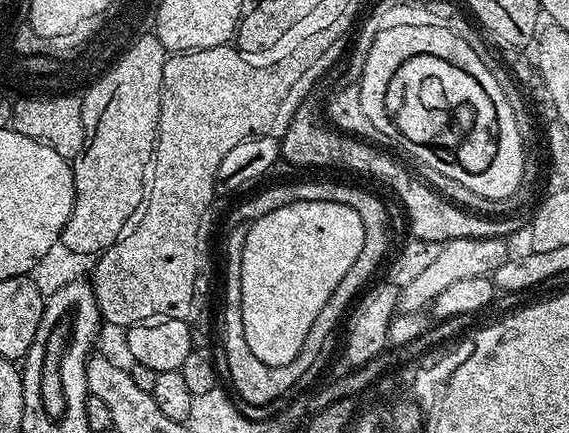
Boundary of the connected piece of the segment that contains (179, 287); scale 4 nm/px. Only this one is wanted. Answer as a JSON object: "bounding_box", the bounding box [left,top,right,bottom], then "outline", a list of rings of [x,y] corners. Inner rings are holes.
{"bounding_box":[91,16,349,330],"outline":[[[340,16],[330,20],[326,28],[320,28],[315,34],[303,38],[287,58],[275,62],[271,66],[251,66],[241,57],[236,47],[224,44],[223,46],[211,46],[207,50],[195,50],[194,52],[178,52],[170,55],[163,66],[163,86],[161,87],[161,117],[157,123],[157,147],[153,149],[153,163],[151,165],[151,179],[147,184],[147,203],[140,213],[139,219],[126,231],[121,239],[114,242],[110,248],[96,257],[97,265],[93,268],[93,280],[91,279],[91,291],[101,311],[101,319],[106,325],[118,324],[121,330],[128,330],[133,324],[152,322],[158,318],[166,320],[183,320],[183,315],[189,309],[190,288],[193,288],[193,266],[194,266],[194,233],[197,228],[197,212],[205,208],[206,200],[215,200],[215,185],[217,182],[217,171],[219,162],[227,158],[227,153],[236,146],[239,140],[250,140],[253,136],[276,136],[281,137],[287,130],[291,118],[297,113],[301,101],[310,95],[313,83],[324,77],[332,64],[338,63],[346,51],[345,35],[349,32],[349,16]]]}

